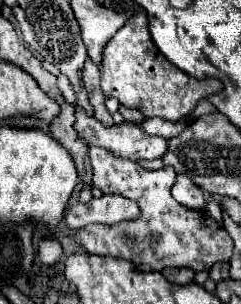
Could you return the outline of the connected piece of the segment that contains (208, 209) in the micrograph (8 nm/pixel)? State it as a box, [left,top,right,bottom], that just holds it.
[205,199,223,227]

